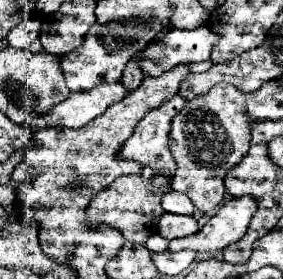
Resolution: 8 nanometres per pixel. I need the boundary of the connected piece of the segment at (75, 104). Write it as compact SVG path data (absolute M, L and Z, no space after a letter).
M102 83L90 91L80 91L80 93L70 93L66 101L58 103L52 107L46 115L40 115L30 123L32 131L42 129L42 127L70 127L70 129L80 129L88 125L92 119L102 115L112 103L120 101L122 97L128 95L128 89L118 83Z

